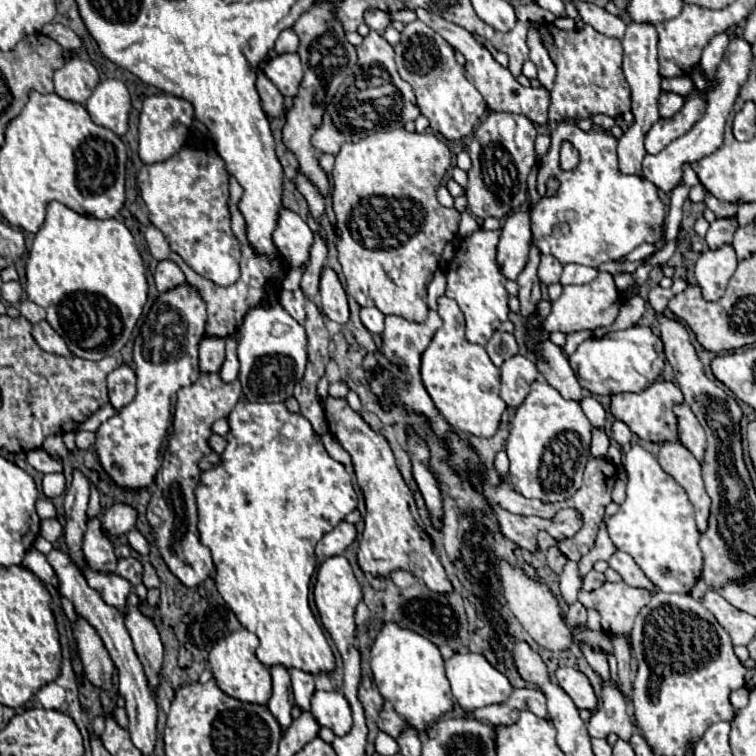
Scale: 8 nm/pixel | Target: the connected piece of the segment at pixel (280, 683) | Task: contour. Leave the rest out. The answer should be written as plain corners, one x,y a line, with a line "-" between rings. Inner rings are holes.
272,665
272,697
268,701
268,709
274,713
282,729
286,729
292,723
292,707
294,707
294,695
290,689
290,673
284,665

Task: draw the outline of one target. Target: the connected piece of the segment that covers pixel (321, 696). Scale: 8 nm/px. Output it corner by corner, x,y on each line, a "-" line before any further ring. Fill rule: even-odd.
316,691
312,697
312,715
336,735
346,735
352,727
352,711
348,701
338,691

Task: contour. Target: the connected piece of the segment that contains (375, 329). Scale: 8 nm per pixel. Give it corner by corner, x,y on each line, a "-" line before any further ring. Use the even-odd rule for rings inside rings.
366,307
360,311
360,319
364,323
364,327
370,331
370,333
382,333
384,329
384,315
374,309
374,307

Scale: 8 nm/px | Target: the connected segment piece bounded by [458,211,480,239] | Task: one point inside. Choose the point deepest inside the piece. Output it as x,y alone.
468,225

